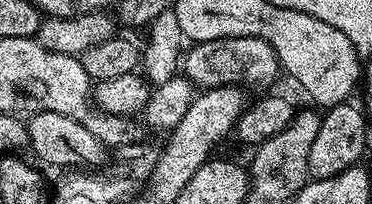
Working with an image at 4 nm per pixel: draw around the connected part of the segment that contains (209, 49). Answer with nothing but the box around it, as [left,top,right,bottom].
[181,38,281,88]

